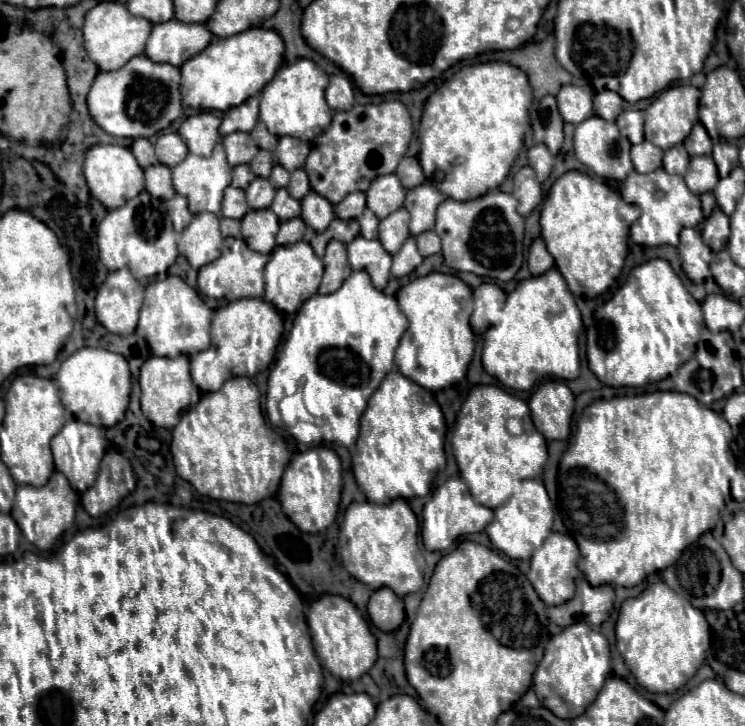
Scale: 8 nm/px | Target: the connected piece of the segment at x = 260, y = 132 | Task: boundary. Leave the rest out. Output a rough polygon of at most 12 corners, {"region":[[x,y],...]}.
{"region":[[262,121],[250,135],[260,149],[274,151],[278,137]]}

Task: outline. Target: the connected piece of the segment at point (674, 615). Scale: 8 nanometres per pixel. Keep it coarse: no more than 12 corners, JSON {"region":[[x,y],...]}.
{"region":[[658,581],[622,603],[616,647],[646,691],[704,663],[700,609]]}

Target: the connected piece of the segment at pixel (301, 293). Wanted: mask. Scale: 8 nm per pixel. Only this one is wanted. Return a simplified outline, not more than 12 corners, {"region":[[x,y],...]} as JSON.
{"region":[[306,241],[278,245],[264,271],[278,311],[318,291],[322,259]]}

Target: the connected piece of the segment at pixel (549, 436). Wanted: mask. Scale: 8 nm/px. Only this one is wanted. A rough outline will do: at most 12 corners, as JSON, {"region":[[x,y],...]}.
{"region":[[548,381],[528,403],[547,441],[568,439],[574,402],[562,381]]}

